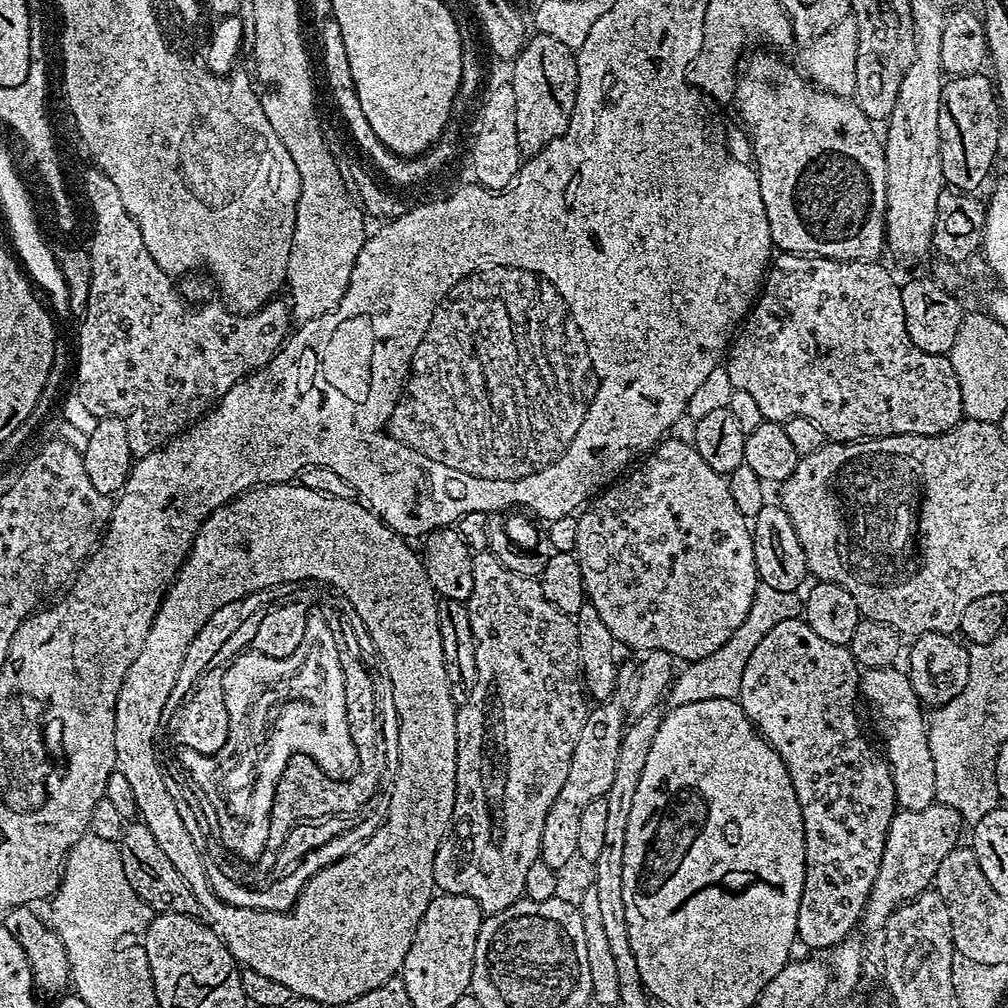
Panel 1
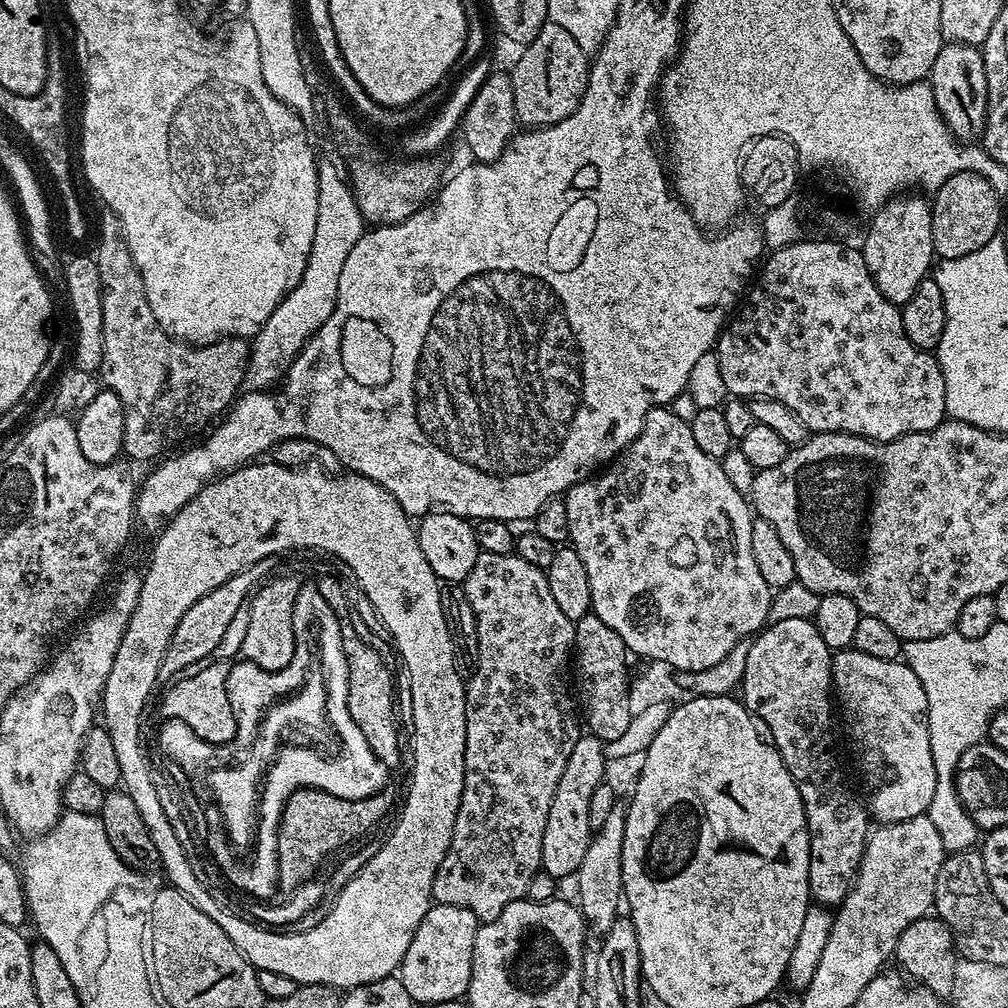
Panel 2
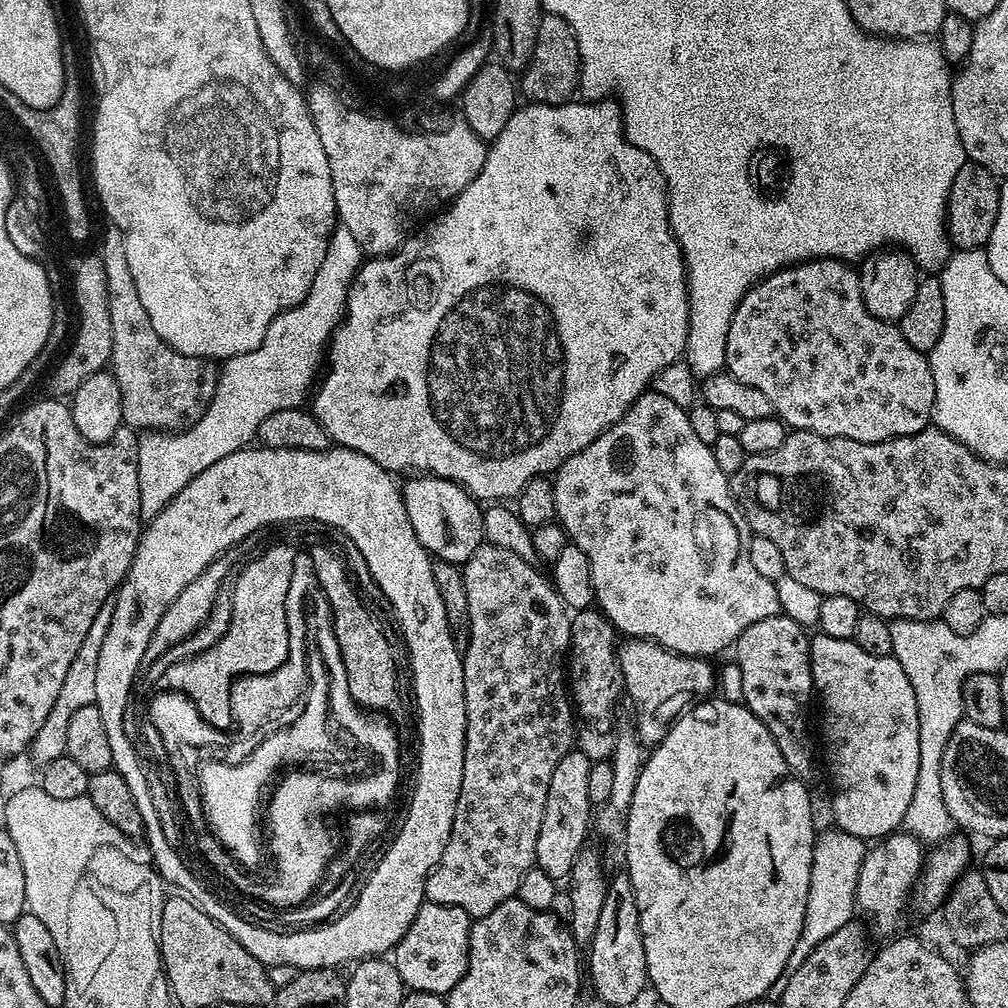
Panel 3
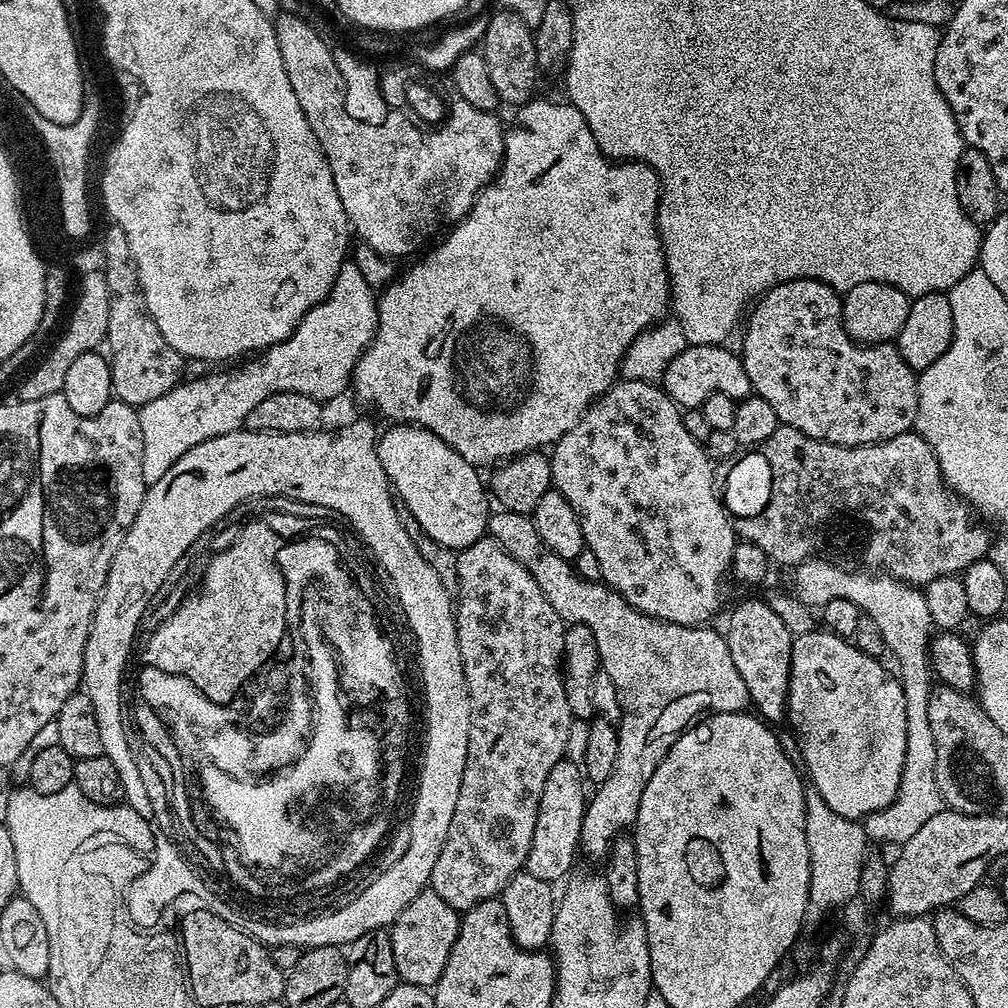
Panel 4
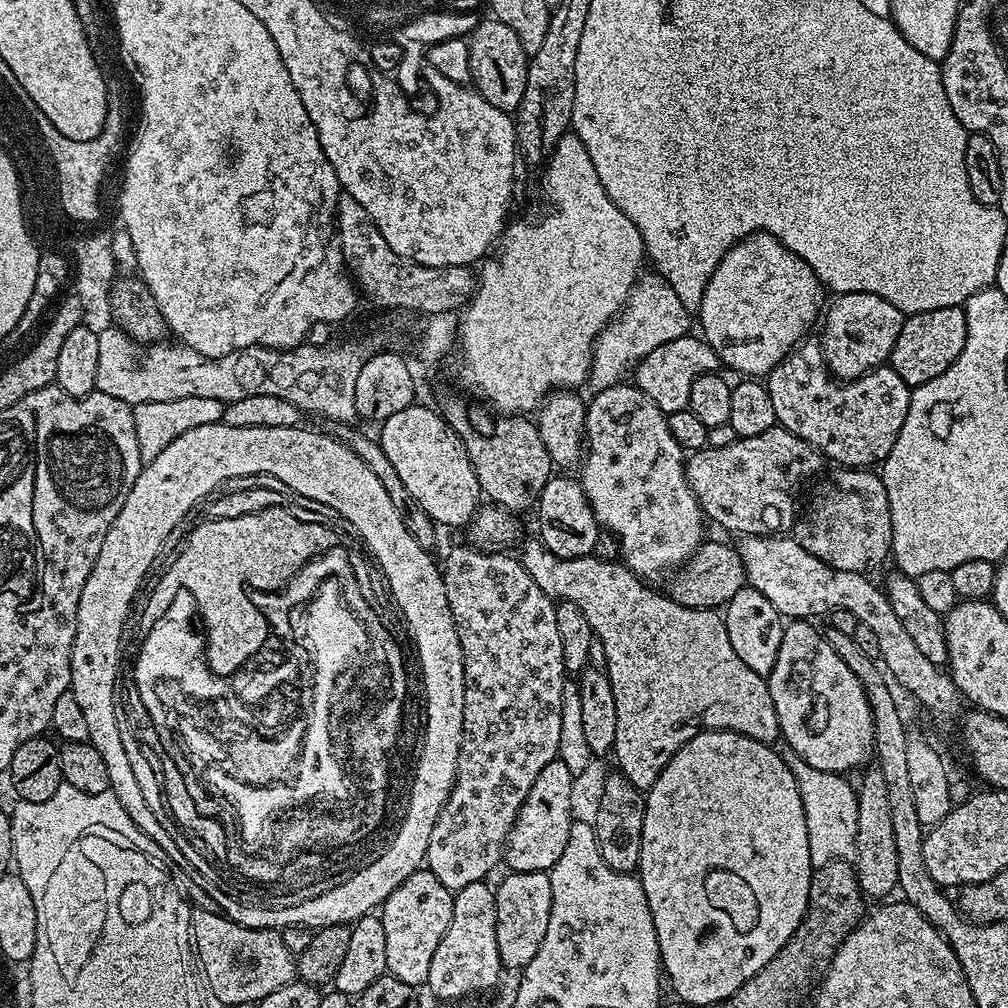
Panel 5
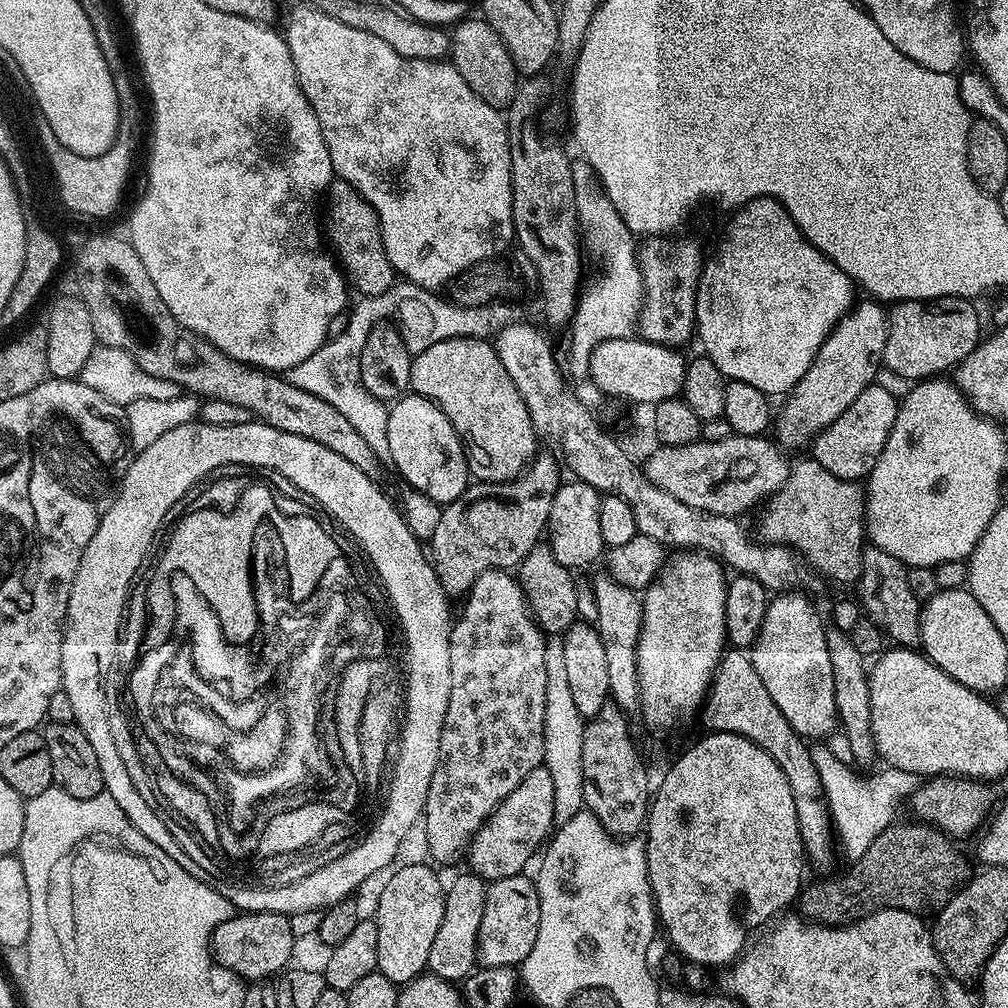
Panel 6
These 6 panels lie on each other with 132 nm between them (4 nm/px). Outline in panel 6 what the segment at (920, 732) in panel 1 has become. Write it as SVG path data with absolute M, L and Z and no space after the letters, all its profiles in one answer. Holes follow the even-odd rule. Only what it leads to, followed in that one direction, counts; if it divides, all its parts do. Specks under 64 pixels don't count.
M788 590L771 601L768 606L767 616L762 624L760 636L750 649L752 665L758 670L758 678L766 690L770 690L770 698L782 710L786 722L799 736L803 736L808 742L824 742L832 731L838 728L838 709L836 707L836 679L834 678L834 666L830 658L830 650L826 646L826 634L824 633L825 621L820 621L816 608L804 596L799 596L799 591Z

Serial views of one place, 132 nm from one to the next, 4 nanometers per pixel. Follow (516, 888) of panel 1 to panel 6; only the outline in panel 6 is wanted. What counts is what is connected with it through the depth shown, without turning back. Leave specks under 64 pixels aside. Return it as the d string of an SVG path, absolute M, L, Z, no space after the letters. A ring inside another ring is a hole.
M491 568L486 570L474 582L474 586L463 597L464 605L460 608L460 613L455 613L450 624L448 637L450 638L450 706L446 714L446 722L442 730L440 739L440 761L434 770L434 778L430 778L430 790L426 794L424 803L424 814L422 817L422 829L424 836L428 839L428 852L433 856L431 859L437 865L452 864L456 859L463 857L472 846L472 840L476 836L477 830L485 822L488 816L501 804L507 796L530 774L530 770L541 767L544 764L544 719L546 718L546 656L550 647L546 639L546 633L537 623L532 609L529 605L523 584L511 571L503 568Z

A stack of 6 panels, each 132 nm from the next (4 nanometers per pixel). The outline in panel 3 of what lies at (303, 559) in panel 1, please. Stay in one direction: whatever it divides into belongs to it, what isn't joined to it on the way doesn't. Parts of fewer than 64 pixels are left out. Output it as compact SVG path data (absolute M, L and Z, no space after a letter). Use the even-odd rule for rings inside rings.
M249 446L238 450L234 454L226 454L226 458L221 458L220 461L214 462L214 466L202 470L202 474L198 474L198 478L194 478L190 482L186 482L186 486L182 486L182 490L178 490L178 494L171 500L171 502L162 509L153 520L147 521L146 527L140 533L140 539L136 542L136 553L132 559L130 570L124 576L118 591L114 596L114 603L112 604L112 617L110 618L110 630L106 630L106 639L102 642L102 650L98 653L98 679L97 679L97 695L96 705L99 712L102 714L102 723L106 725L106 735L110 741L110 754L112 755L112 767L116 769L118 774L122 774L122 779L126 781L126 786L130 786L130 791L134 794L134 803L137 804L138 810L142 813L142 822L144 823L143 839L148 840L148 848L152 851L150 857L151 863L154 865L157 872L161 873L165 881L170 880L177 893L188 897L192 903L197 904L200 909L214 922L218 922L224 929L230 933L242 946L246 946L246 950L256 953L258 962L262 962L265 966L294 966L297 970L306 968L335 968L339 969L340 964L351 965L353 962L359 962L368 959L369 956L384 956L391 953L396 947L396 943L406 934L406 930L410 930L410 922L414 922L414 914L418 914L418 910L425 904L426 897L424 894L424 887L428 881L428 875L432 872L432 867L442 858L442 850L446 850L446 842L450 838L450 830L454 822L454 814L458 806L458 794L462 790L462 766L464 765L464 743L466 742L466 698L464 697L464 662L462 659L461 649L456 647L452 631L448 625L446 618L446 606L442 606L442 594L438 594L438 585L434 583L434 570L432 569L433 557L423 548L418 542L418 534L414 530L414 526L410 526L410 518L406 514L406 506L403 499L396 498L392 500L392 491L397 491L398 484L395 484L393 473L386 471L382 466L378 466L378 462L374 462L374 458L366 458L366 454L362 454L358 450L350 450L349 448L341 448L339 446L330 446L326 450L319 452L318 450L294 450L293 448L265 448L263 446ZM296 520L317 520L320 524L329 524L332 528L337 528L340 532L345 532L346 535L352 539L354 547L360 551L360 556L364 559L364 564L368 567L368 572L372 575L374 583L380 587L380 592L386 599L392 603L392 608L396 611L396 620L400 623L400 632L404 635L404 644L408 647L408 656L412 659L412 688L416 691L416 712L418 715L418 722L422 726L422 771L420 771L420 792L416 792L416 804L410 802L406 804L406 812L408 813L408 824L404 824L400 828L400 833L392 840L392 845L384 852L384 857L376 864L376 869L368 876L368 881L364 884L364 889L360 892L360 897L352 904L352 909L349 912L341 914L337 920L333 919L325 925L310 926L308 928L292 928L292 932L276 932L276 928L264 928L264 920L260 920L257 924L252 923L251 920L242 918L238 914L234 914L234 910L230 910L222 901L220 901L213 892L209 892L207 886L201 882L185 864L184 859L175 852L170 846L170 842L166 842L166 834L162 834L162 826L158 822L158 814L154 811L154 802L150 798L150 786L146 786L146 774L142 774L142 762L138 762L138 754L134 754L134 746L130 746L130 738L126 738L126 726L124 719L126 718L126 706L133 699L134 685L137 683L136 671L141 671L144 663L144 655L150 646L150 638L154 634L154 630L158 626L158 622L166 614L166 610L178 598L178 594L182 594L182 590L186 590L186 586L190 586L190 582L194 582L194 578L202 575L208 567L215 560L219 560L221 556L225 555L229 550L237 547L249 538L255 537L259 528L268 528L271 524L275 526L284 526L289 522L300 522Z

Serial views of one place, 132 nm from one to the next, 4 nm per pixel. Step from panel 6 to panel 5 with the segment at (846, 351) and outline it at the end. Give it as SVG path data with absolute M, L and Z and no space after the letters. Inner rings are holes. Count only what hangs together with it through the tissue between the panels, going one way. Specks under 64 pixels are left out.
M841 292L835 297L832 305L829 303L826 308L824 320L824 336L822 335L822 347L824 350L824 360L828 363L828 371L843 382L846 380L856 380L860 376L865 376L875 368L881 367L891 357L894 350L894 342L898 342L898 334L902 334L902 326L906 319L903 312L898 310L898 306L890 306L886 298L878 298L878 294L866 294L865 292Z

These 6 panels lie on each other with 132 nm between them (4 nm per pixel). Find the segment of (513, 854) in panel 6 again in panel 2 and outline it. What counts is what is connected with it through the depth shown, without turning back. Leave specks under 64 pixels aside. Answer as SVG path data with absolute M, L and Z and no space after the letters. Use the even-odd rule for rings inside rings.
M582 734L570 750L570 759L566 761L566 770L562 770L562 779L558 790L554 790L554 802L550 802L550 814L546 818L546 834L542 834L542 871L550 874L556 881L564 875L578 872L590 846L594 829L590 826L590 798L594 790L605 783L604 754L605 741L591 734Z

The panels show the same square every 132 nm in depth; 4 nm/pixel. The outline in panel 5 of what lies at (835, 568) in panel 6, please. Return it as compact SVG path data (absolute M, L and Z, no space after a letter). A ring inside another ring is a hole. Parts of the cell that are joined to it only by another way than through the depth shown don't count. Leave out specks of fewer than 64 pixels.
M856 470L851 473L852 488L839 488L838 485L832 484L829 488L824 488L812 501L808 504L808 509L803 509L802 515L795 521L794 524L794 538L813 556L818 558L822 563L828 564L831 568L838 570L846 570L847 572L863 572L865 574L872 574L872 571L879 566L885 559L889 559L892 550L892 523L890 522L890 502L888 501L888 491L886 486L880 481L879 475L872 470Z

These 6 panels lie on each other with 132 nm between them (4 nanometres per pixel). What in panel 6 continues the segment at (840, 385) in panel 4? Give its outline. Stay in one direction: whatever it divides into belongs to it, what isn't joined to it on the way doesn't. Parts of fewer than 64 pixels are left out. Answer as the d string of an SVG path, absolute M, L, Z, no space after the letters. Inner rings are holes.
M880 382L871 388L862 390L852 405L843 412L829 428L824 428L816 435L810 445L811 459L818 461L830 474L843 480L863 481L874 470L890 432L896 421L898 396Z

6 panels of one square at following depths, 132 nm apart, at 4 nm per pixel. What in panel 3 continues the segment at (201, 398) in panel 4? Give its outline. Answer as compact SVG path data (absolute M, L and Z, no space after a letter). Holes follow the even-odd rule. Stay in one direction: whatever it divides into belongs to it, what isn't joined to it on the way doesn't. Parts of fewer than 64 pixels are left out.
M337 226L332 231L326 246L326 258L322 258L322 266L318 266L318 274L314 274L306 298L270 322L270 330L266 330L266 338L262 338L258 350L223 361L214 398L206 406L202 418L179 432L148 430L139 437L141 521L153 520L175 498L178 490L182 490L186 482L198 478L202 470L214 466L214 462L226 458L226 454L249 447L257 439L258 426L262 426L274 410L299 408L309 399L326 356L328 341L344 318L348 291L364 259L364 251L358 246L354 234Z

